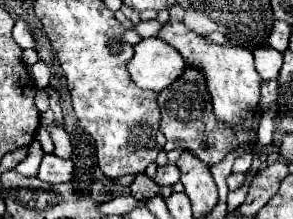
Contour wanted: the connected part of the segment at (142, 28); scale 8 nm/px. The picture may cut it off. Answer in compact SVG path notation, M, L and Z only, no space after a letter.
M144 19L144 21L140 21L140 25L136 25L136 31L138 31L138 35L140 37L154 37L158 31L160 31L160 21L158 19Z

